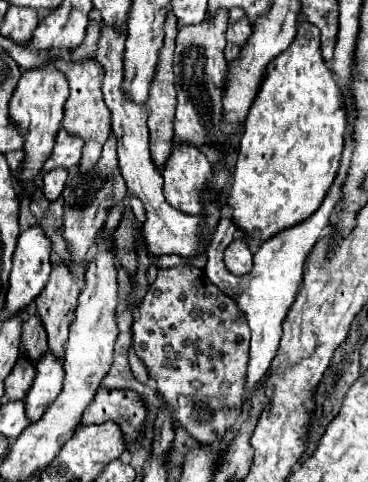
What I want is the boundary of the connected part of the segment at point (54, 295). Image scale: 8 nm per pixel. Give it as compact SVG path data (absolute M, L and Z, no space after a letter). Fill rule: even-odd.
M53 262L53 270L47 286L35 298L37 316L43 322L43 328L49 336L49 350L61 360L65 352L65 342L69 336L71 320L75 320L79 286L73 274L67 270L67 264Z

